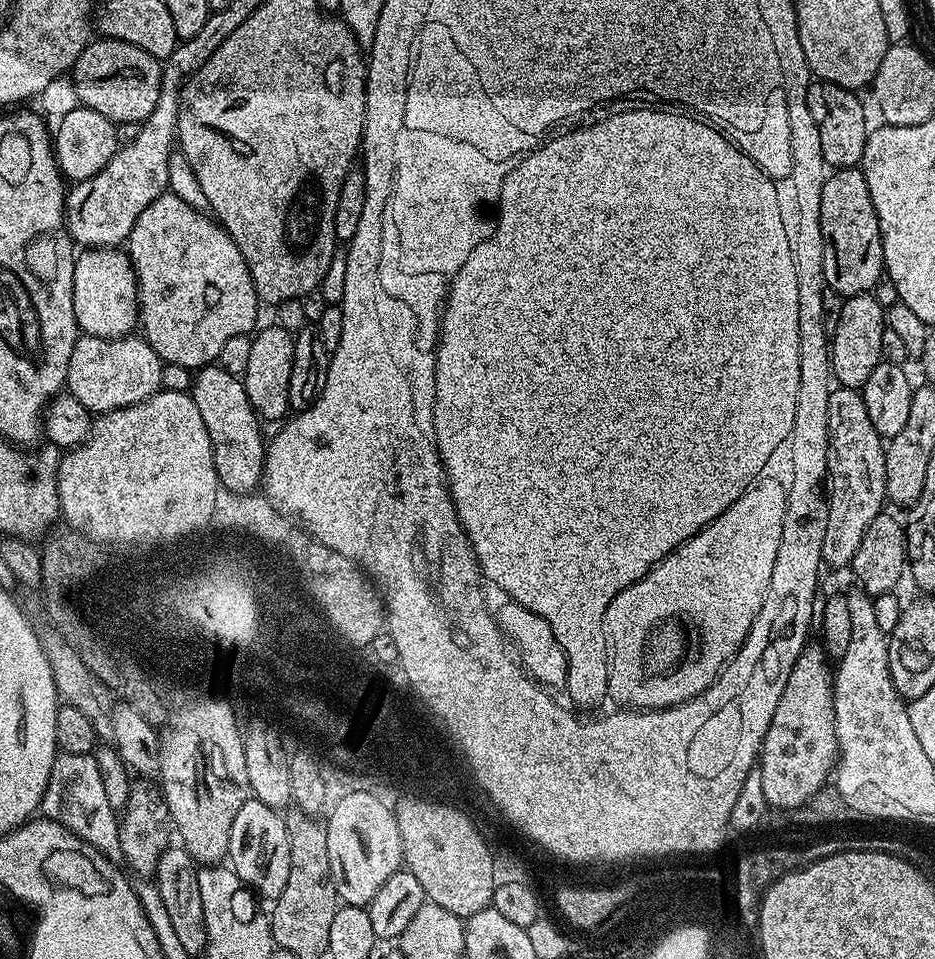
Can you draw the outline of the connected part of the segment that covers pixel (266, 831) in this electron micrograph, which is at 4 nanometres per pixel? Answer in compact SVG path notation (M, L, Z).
M255 798L248 799L240 807L238 814L234 814L234 826L230 826L230 846L226 857L227 863L232 871L238 874L241 885L253 888L256 892L261 892L268 899L274 902L282 894L282 889L286 887L286 878L290 878L290 838L284 825L284 816L277 809L266 806L266 802Z

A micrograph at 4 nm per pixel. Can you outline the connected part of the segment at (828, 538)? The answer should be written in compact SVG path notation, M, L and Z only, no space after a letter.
M833 387L828 405L828 478L826 481L826 499L828 501L828 525L822 538L821 561L832 568L847 569L854 554L858 554L858 545L866 526L876 516L885 511L886 497L886 458L885 441L870 423L870 414L866 414L866 402L863 395L854 388Z

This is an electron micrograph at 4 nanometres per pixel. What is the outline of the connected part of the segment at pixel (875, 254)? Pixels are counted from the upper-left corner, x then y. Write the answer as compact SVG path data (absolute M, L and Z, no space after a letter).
M859 167L835 169L825 179L820 203L820 225L822 226L822 266L825 285L845 298L871 293L881 276L885 275L884 255L878 214L874 210L874 202L870 202L870 186L866 186L866 178Z

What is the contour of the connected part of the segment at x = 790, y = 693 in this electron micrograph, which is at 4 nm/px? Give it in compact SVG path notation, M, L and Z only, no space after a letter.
M819 643L804 645L800 657L786 678L786 690L778 698L778 710L770 718L764 745L758 757L758 775L762 794L773 809L793 810L802 806L821 787L829 783L840 755L834 726L834 698L832 697L833 669L828 668L830 657Z

